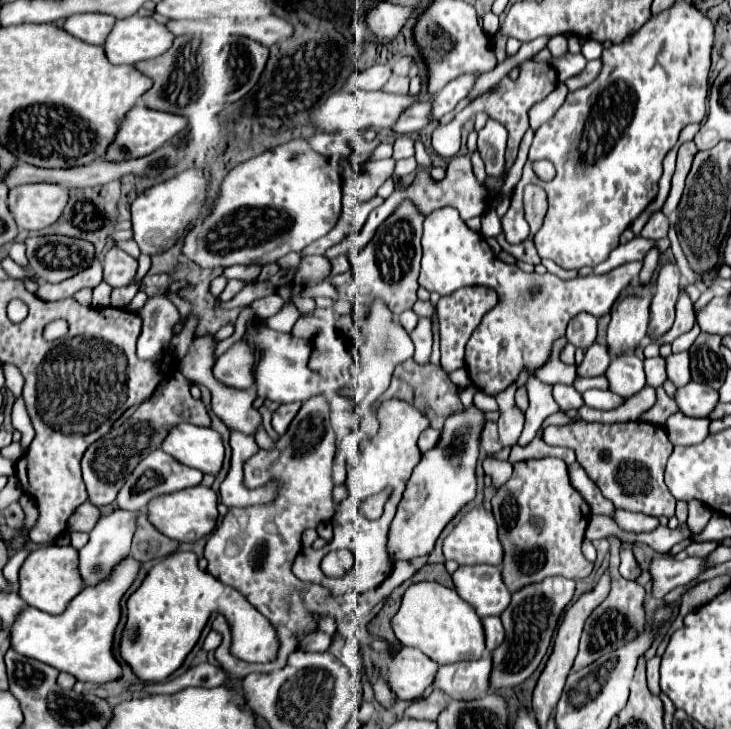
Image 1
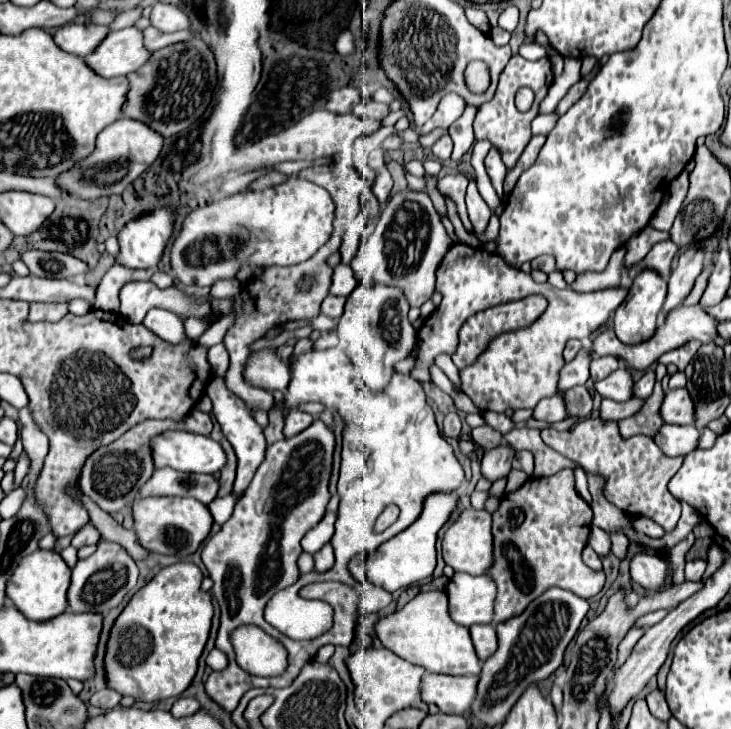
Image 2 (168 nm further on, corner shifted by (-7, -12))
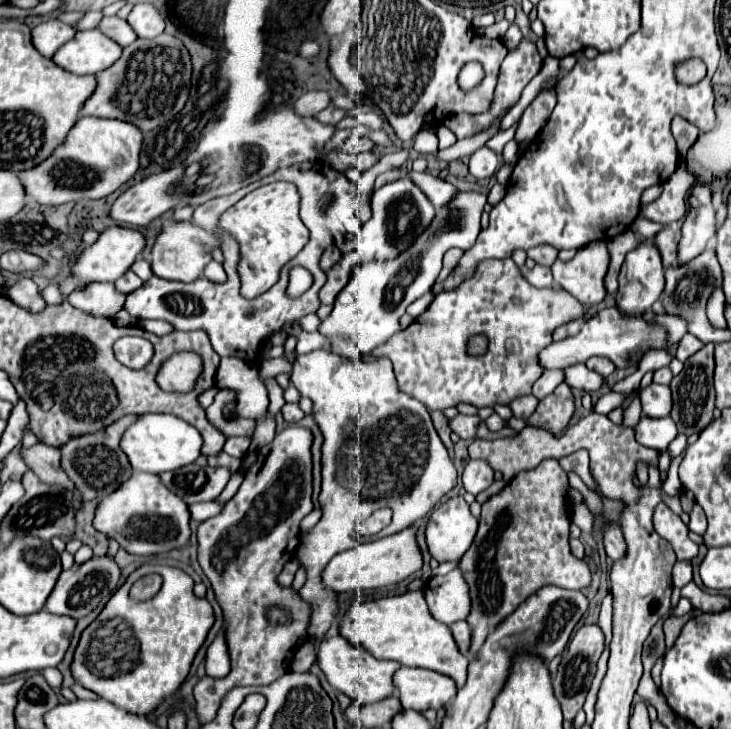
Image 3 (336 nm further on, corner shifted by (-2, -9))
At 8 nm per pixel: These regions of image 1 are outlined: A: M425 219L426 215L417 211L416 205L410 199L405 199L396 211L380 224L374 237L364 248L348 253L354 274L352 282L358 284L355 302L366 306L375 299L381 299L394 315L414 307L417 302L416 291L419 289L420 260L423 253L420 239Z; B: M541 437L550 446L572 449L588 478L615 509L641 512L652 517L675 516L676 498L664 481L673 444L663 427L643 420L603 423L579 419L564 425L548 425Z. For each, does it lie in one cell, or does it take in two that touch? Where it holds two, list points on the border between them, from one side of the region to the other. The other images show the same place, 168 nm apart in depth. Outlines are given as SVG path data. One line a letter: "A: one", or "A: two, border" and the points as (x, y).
A: one
B: one

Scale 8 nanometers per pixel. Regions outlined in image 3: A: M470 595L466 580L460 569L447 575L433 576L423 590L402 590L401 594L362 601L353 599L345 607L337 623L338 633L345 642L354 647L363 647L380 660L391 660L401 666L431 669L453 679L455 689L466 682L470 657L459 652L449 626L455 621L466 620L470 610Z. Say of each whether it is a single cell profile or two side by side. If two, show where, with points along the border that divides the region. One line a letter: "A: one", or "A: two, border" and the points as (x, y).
A: two, border (423, 590), (423, 599), (429, 613), (436, 620), (448, 626)

